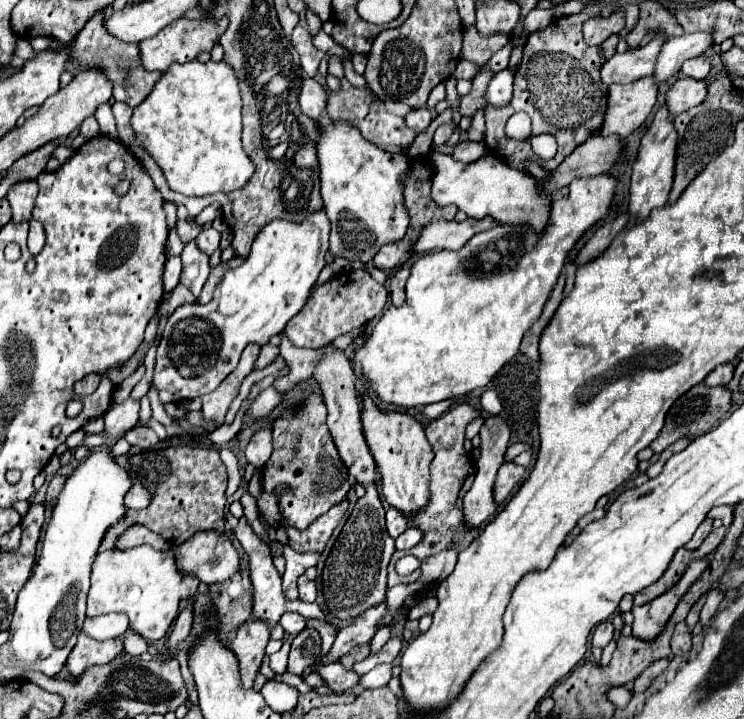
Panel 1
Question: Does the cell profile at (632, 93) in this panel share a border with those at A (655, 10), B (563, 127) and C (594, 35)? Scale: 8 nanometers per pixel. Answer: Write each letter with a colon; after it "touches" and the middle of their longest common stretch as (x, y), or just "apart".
A: apart
B: touches (605, 111)
C: apart

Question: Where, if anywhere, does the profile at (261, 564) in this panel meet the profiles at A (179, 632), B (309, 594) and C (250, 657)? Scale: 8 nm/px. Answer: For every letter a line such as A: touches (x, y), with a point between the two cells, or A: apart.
A: apart
B: touches (306, 601)
C: touches (263, 621)

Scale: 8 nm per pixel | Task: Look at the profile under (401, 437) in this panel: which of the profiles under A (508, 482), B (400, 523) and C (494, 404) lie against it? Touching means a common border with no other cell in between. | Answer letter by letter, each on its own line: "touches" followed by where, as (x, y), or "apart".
A: apart
B: touches (401, 512)
C: apart

